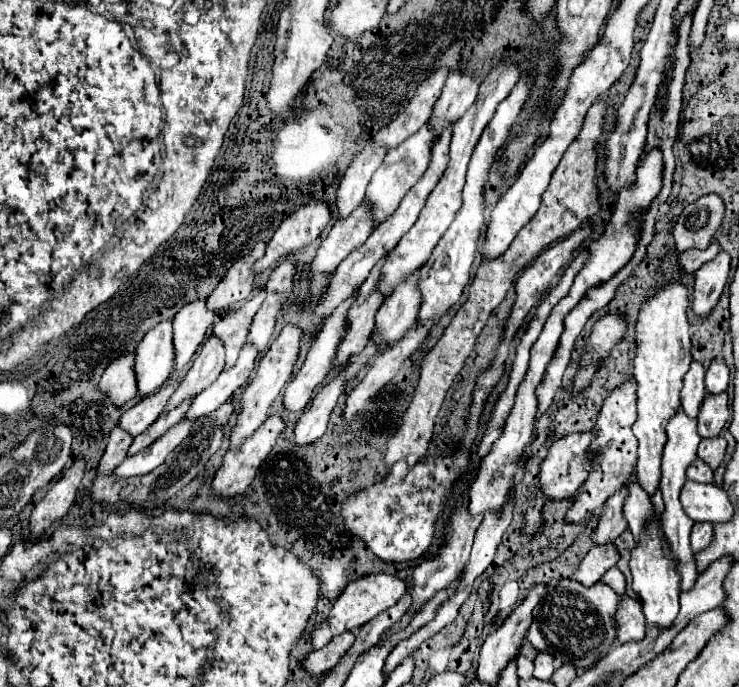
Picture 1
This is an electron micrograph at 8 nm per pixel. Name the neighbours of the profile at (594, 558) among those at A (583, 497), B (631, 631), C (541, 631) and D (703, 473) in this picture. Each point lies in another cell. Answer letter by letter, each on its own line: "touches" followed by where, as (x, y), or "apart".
A: apart
B: apart
C: touches (594, 583)
D: apart

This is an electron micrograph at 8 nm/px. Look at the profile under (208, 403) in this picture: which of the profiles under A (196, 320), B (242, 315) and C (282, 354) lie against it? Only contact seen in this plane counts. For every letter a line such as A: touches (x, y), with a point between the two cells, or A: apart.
A: apart
B: touches (236, 359)
C: touches (253, 370)

